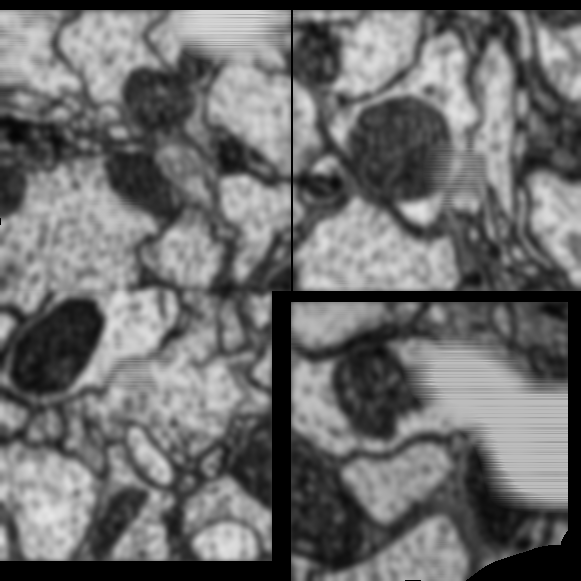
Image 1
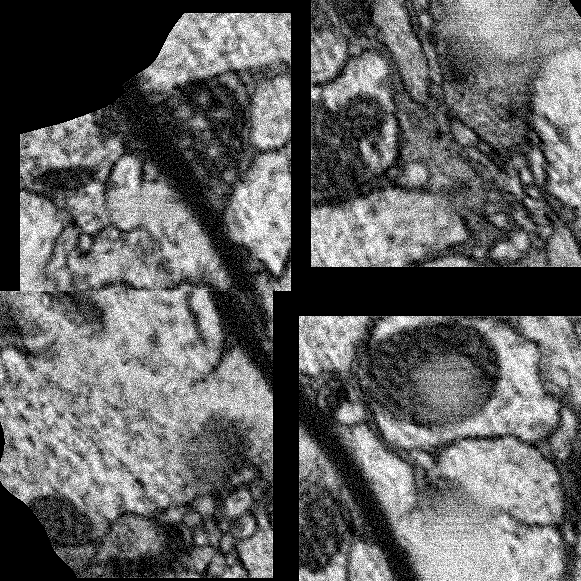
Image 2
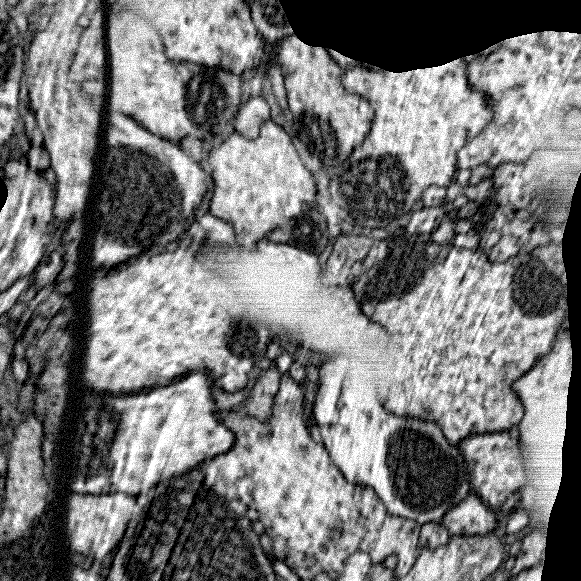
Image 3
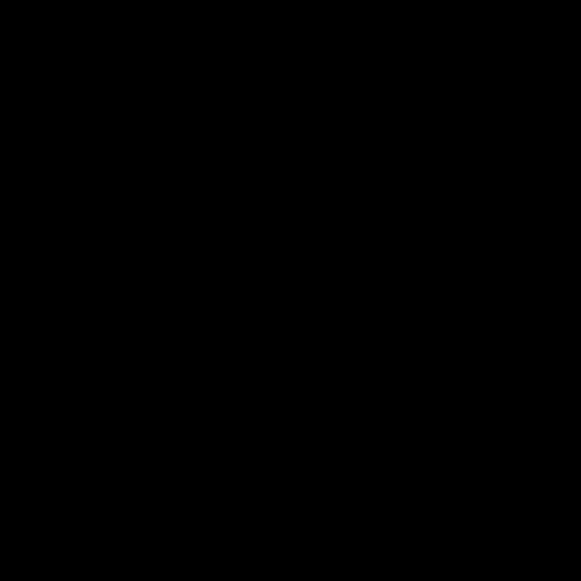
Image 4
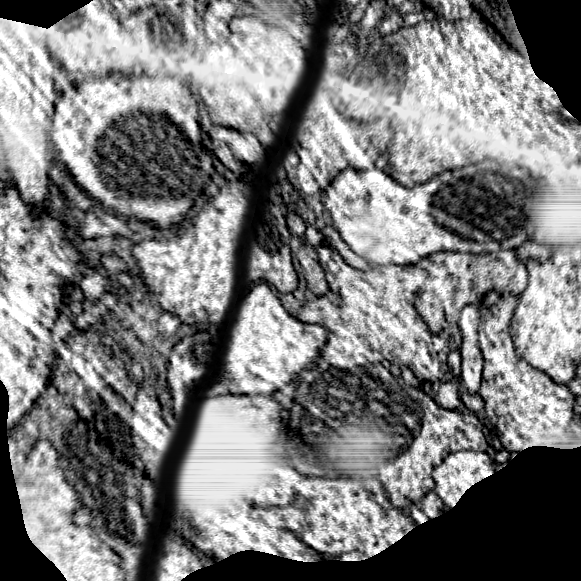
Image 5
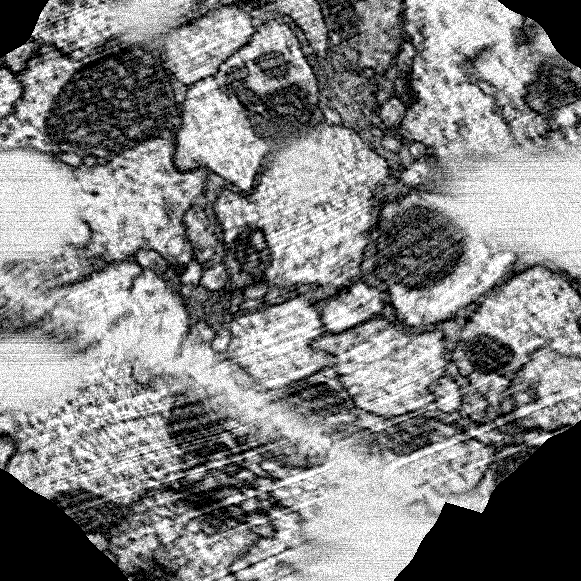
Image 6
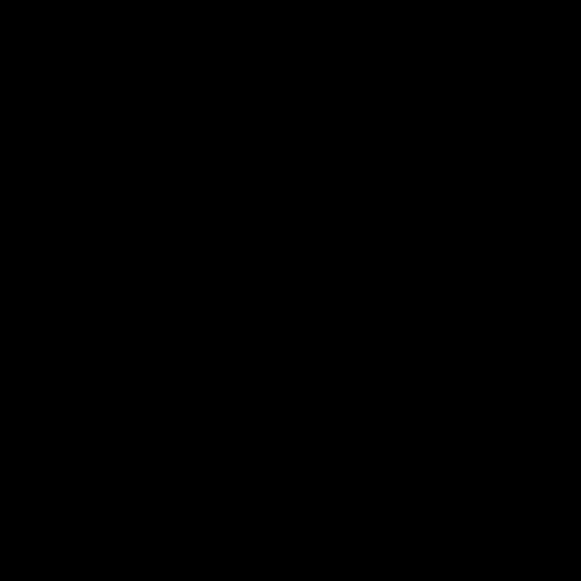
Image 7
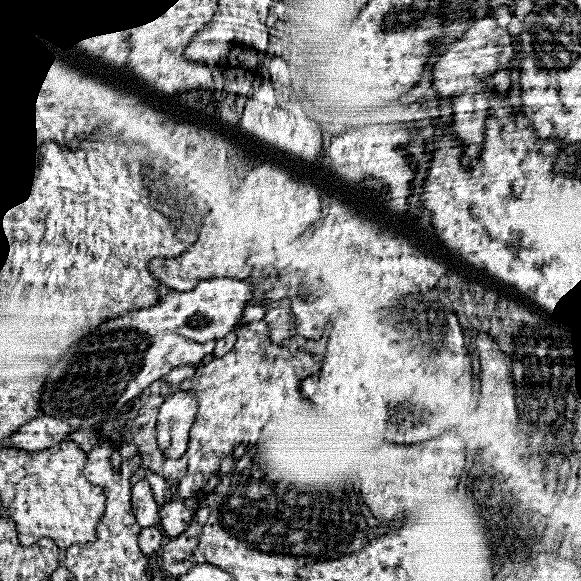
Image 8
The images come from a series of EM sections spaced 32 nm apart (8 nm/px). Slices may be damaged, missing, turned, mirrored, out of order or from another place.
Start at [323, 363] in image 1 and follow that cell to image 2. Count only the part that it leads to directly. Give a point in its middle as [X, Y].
[328, 141]

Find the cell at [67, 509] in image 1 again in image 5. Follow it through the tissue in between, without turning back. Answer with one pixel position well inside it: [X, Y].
[560, 318]

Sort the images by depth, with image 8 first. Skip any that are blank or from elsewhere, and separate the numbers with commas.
8, 6, 5, 3, 2, 1

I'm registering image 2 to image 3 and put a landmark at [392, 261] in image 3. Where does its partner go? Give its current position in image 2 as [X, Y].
[236, 456]

